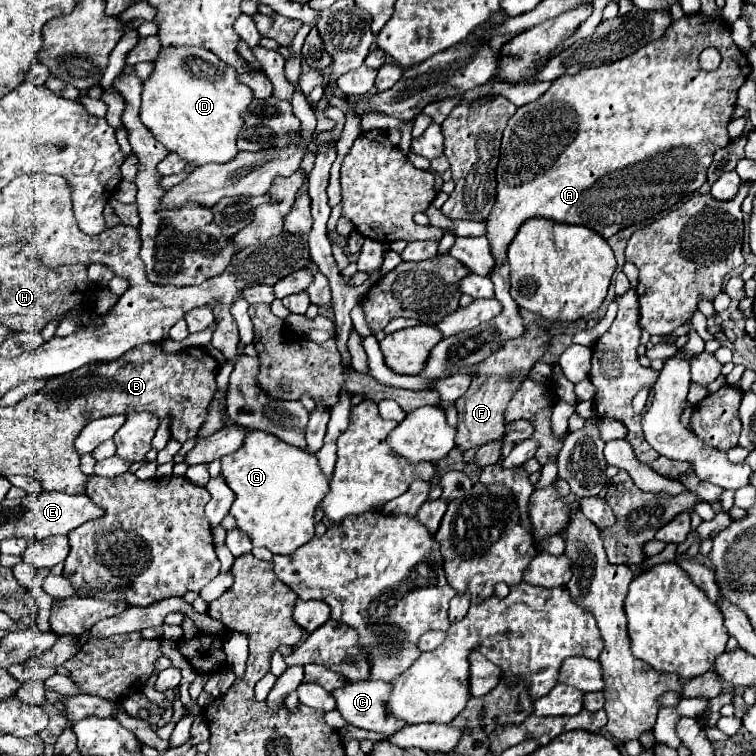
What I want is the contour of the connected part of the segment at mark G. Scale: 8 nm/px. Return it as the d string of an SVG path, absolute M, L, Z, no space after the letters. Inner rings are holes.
M245 430L245 440L241 448L221 458L221 476L225 478L227 486L235 492L231 514L237 520L237 528L251 538L253 546L263 546L273 554L291 554L313 538L315 508L329 492L329 482L323 476L315 456L311 456L301 448L285 444L273 434L259 430Z

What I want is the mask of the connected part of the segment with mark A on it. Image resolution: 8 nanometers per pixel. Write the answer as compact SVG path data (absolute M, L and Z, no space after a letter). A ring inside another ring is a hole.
M691 14L691 16L681 18L679 22L673 22L659 40L643 46L635 54L631 54L627 58L621 58L619 62L613 62L613 64L607 64L607 66L587 68L587 70L581 70L577 74L565 74L565 76L557 78L553 82L553 86L541 98L537 98L531 104L525 104L525 106L517 108L517 112L509 118L507 128L503 132L499 166L497 166L497 172L495 172L495 176L497 176L497 196L495 196L495 204L493 204L495 208L487 218L487 234L485 236L487 236L489 244L491 244L491 256L495 260L495 266L505 262L507 248L509 248L511 240L515 238L519 228L531 218L547 218L547 220L553 220L553 222L587 226L587 228L595 230L597 234L601 234L605 240L609 240L621 228L627 228L627 226L639 224L643 220L649 220L649 218L661 214L663 210L671 208L673 204L681 202L683 198L687 198L697 188L701 188L701 184L707 178L707 168L711 166L715 152L729 144L727 122L731 120L731 114L733 114L733 108L735 108L737 90L745 82L747 76L749 76L749 62L747 62L745 54L741 54L737 50L737 46L733 44L729 24L725 24L721 20L721 24L719 22L705 22L705 26L703 26L703 18L699 14ZM707 46L715 46L717 50L721 50L723 60L721 60L721 66L715 72L705 72L705 70L699 68L699 54Z

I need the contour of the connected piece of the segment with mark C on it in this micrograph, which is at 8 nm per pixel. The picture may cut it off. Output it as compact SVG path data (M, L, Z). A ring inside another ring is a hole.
M345 682L345 686L333 690L337 710L347 720L347 724L381 732L393 734L393 730L403 728L405 722L399 722L387 714L385 702L389 698L391 684L385 682Z

